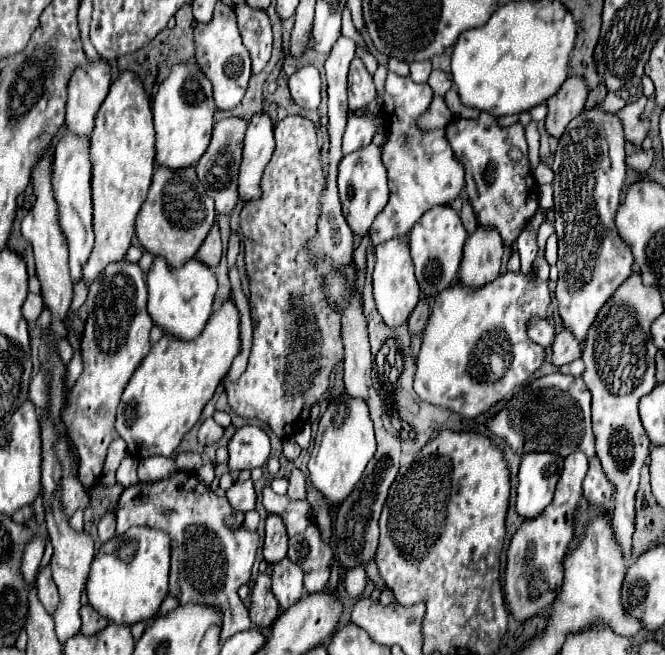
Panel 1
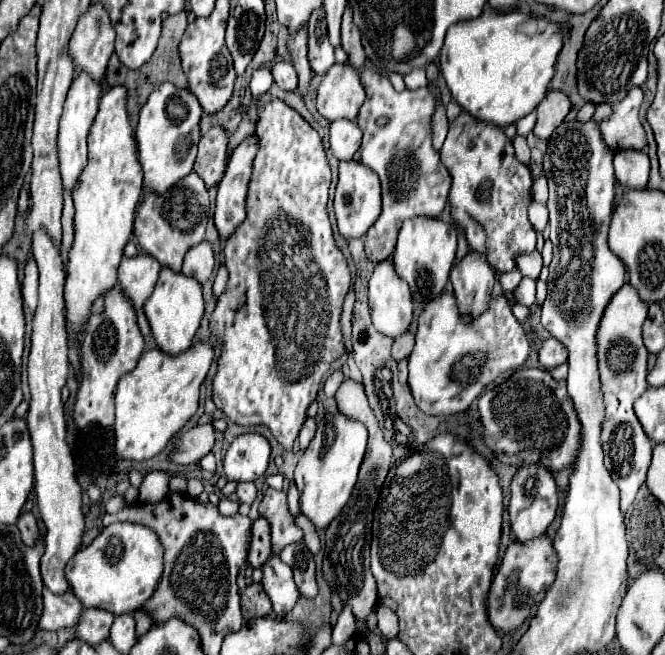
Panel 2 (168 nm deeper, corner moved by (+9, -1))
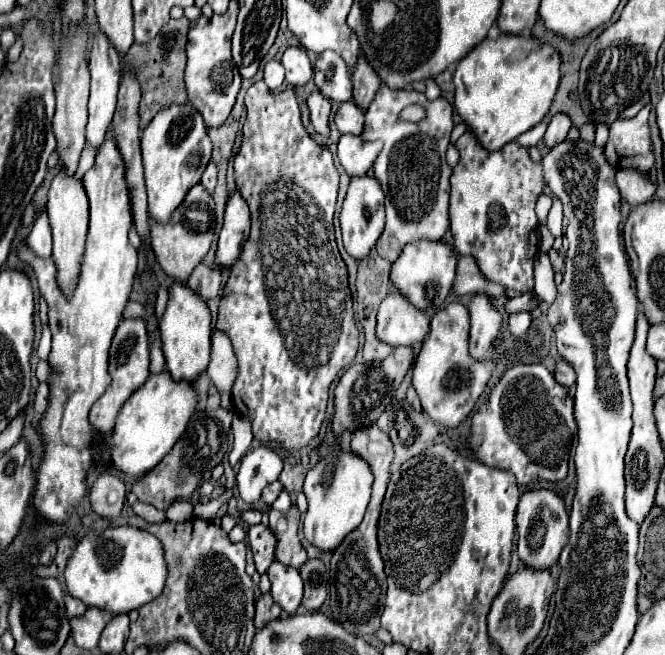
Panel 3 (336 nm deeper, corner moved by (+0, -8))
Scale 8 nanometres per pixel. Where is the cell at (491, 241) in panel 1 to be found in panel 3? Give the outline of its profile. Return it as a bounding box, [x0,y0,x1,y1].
[467,292,501,360]

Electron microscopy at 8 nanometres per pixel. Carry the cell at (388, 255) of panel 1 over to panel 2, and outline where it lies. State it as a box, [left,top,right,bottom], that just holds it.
[368,261,414,339]

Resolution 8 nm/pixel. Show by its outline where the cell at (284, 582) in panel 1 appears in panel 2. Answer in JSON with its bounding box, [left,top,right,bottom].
[262,557,300,617]

